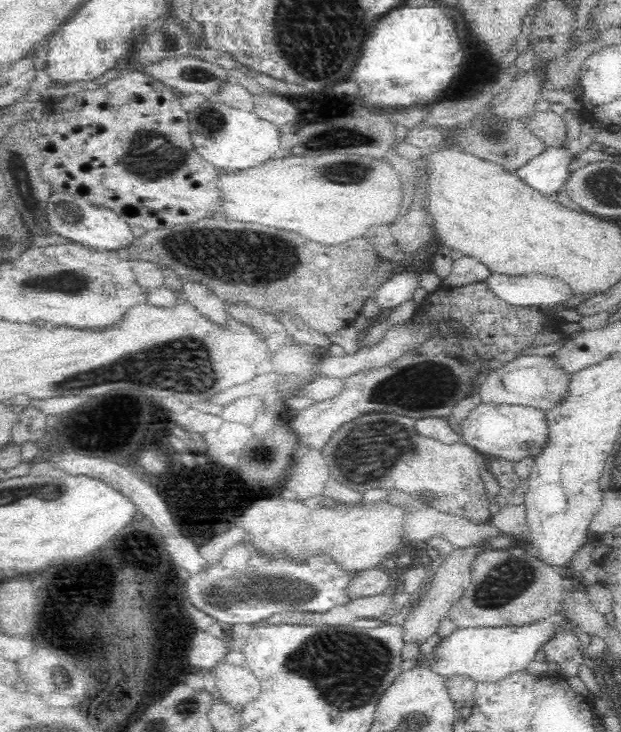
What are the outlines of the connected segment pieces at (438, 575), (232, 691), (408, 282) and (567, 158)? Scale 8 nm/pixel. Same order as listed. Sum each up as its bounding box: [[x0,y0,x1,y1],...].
[[403,540,486,643],[213,660,260,705],[373,270,418,310],[515,143,579,195]]

